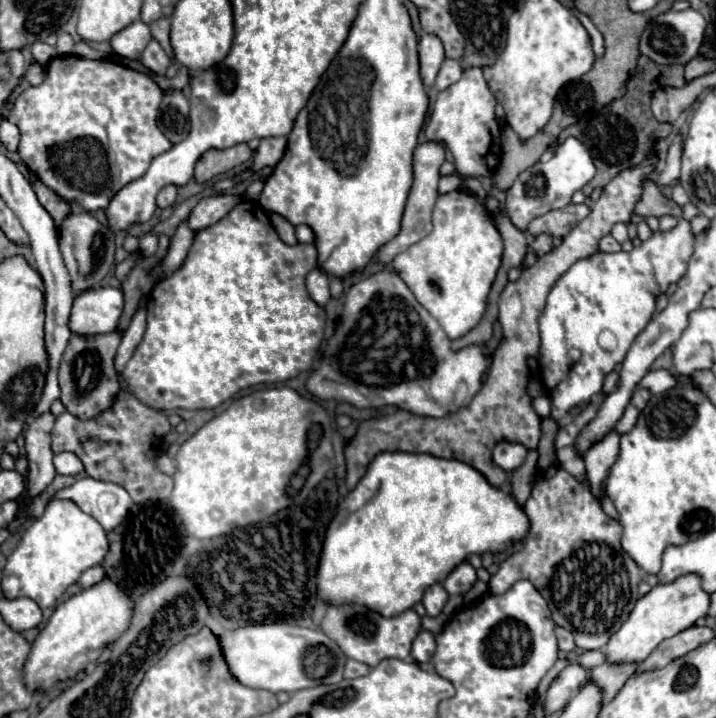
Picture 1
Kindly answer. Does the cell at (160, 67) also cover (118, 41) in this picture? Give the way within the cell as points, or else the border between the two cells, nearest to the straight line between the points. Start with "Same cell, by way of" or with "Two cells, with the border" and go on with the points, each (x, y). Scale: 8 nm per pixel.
Two cells, with the border (139, 61), (140, 57), (143, 55), (144, 49), (148, 46), (148, 43), (153, 38)

